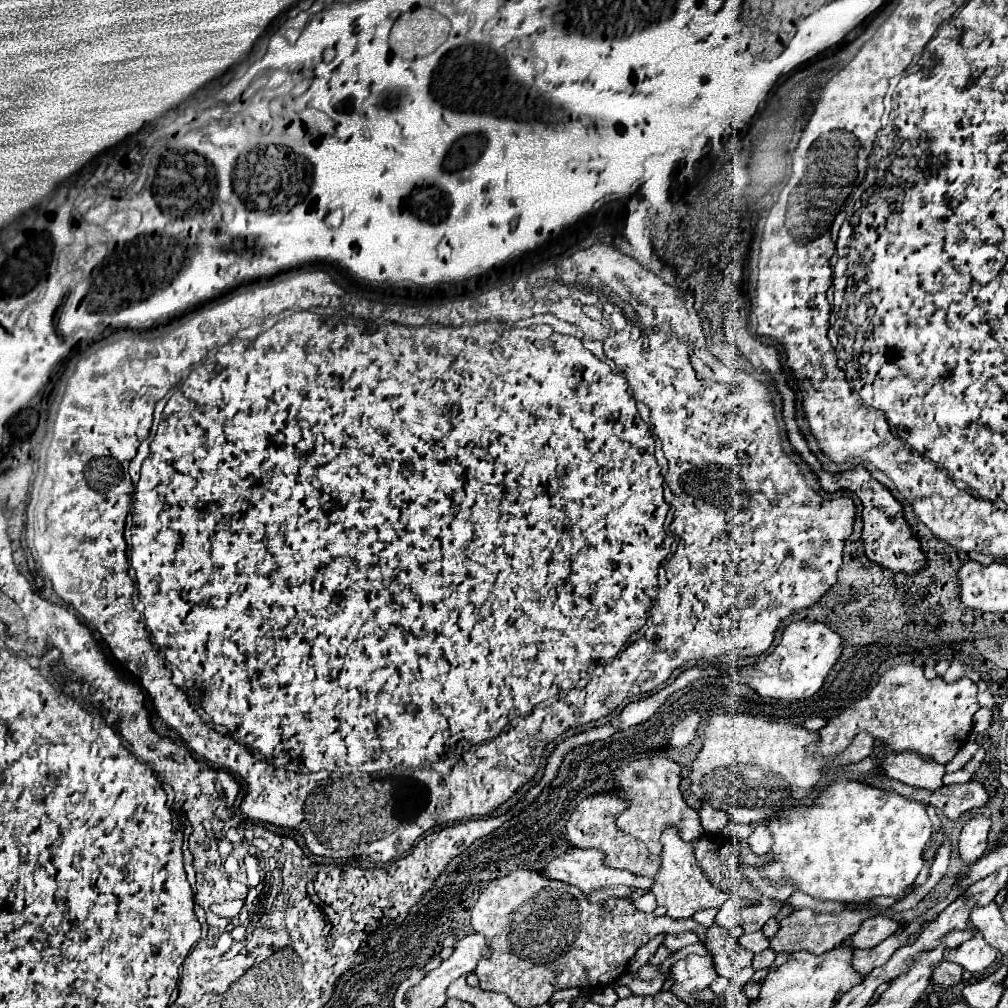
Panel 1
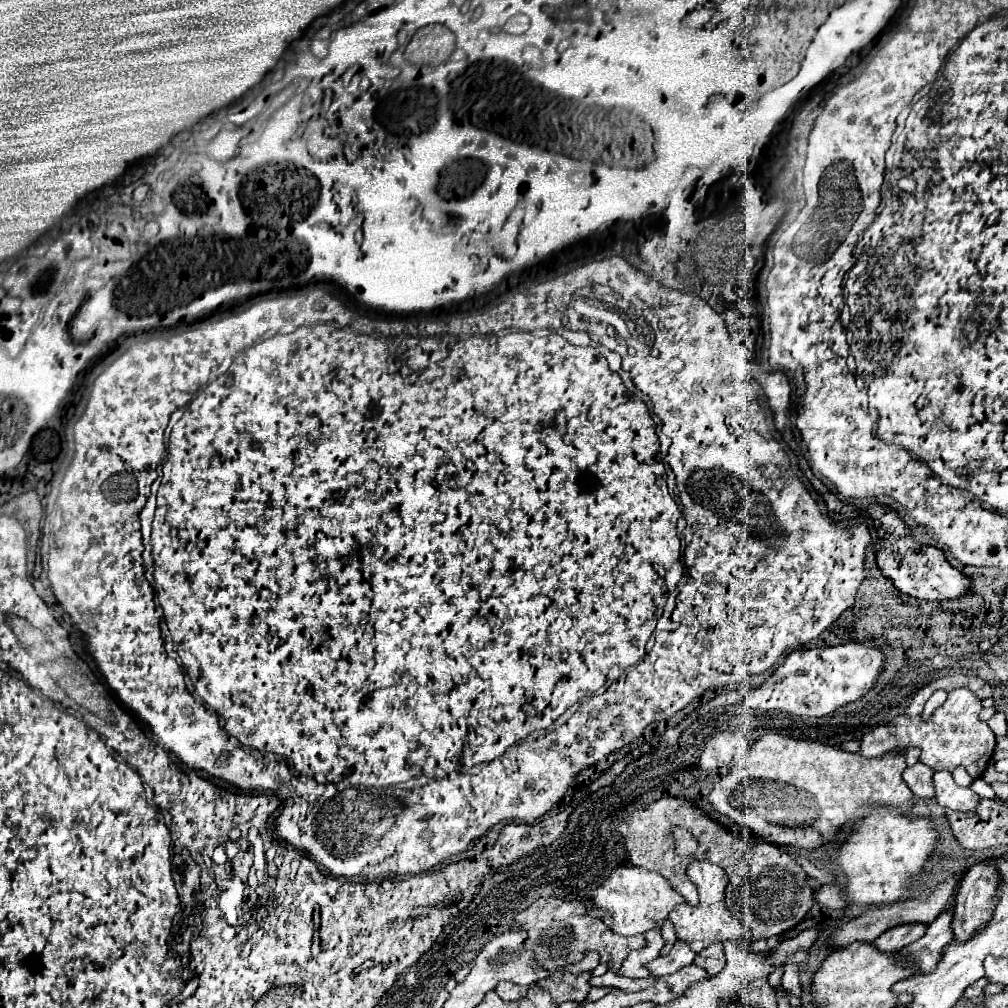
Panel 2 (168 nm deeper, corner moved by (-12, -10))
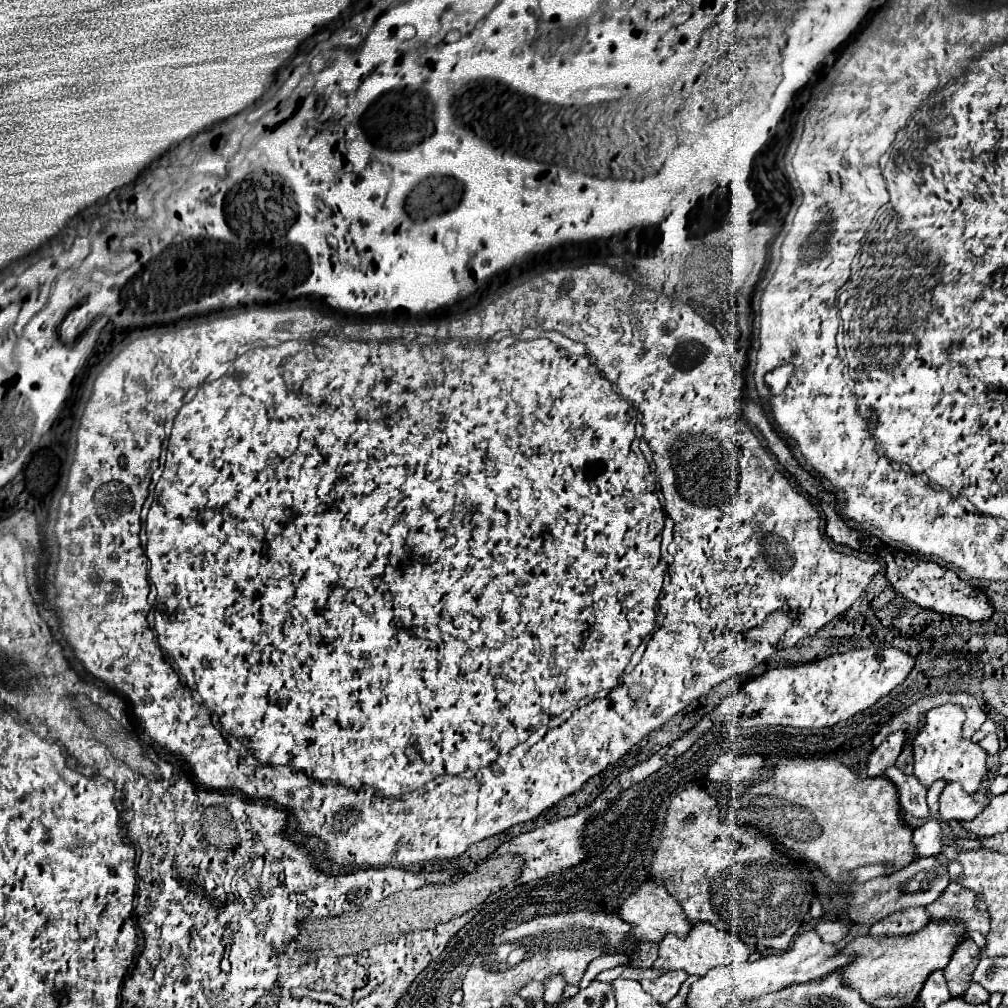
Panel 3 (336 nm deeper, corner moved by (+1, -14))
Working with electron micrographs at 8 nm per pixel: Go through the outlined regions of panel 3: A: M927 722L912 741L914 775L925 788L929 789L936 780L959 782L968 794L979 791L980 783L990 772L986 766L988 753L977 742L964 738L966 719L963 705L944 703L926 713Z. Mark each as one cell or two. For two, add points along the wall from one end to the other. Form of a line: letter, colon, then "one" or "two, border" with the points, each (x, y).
A: one

